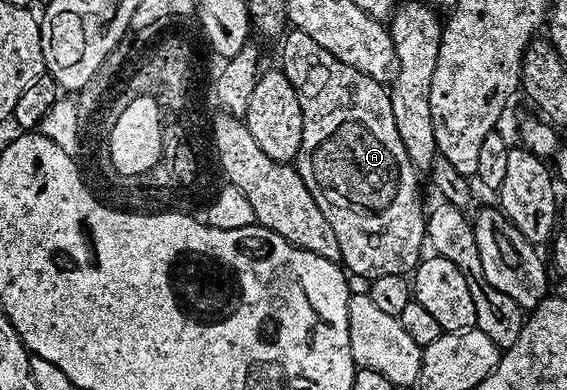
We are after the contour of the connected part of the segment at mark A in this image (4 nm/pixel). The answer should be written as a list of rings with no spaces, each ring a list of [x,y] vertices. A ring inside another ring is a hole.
[[[289,31],[283,37],[283,44],[282,70],[290,78],[290,86],[294,86],[302,106],[302,146],[294,167],[302,182],[306,182],[306,190],[314,194],[318,210],[322,210],[326,222],[334,229],[343,267],[353,277],[365,276],[368,282],[382,278],[382,274],[408,276],[420,263],[426,248],[426,204],[424,208],[420,201],[418,169],[410,162],[410,154],[406,154],[406,146],[402,146],[398,134],[398,122],[394,122],[389,89],[381,81],[370,78],[370,74],[338,62],[310,34]]]

